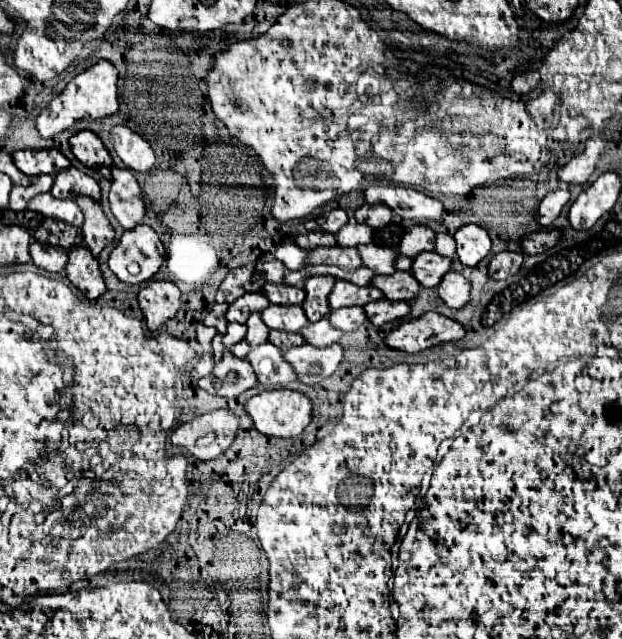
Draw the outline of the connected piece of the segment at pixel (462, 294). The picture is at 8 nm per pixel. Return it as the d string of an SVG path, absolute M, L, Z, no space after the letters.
M448 272L438 286L438 296L450 308L464 308L470 302L470 288L472 288L470 280L466 280L462 274Z

